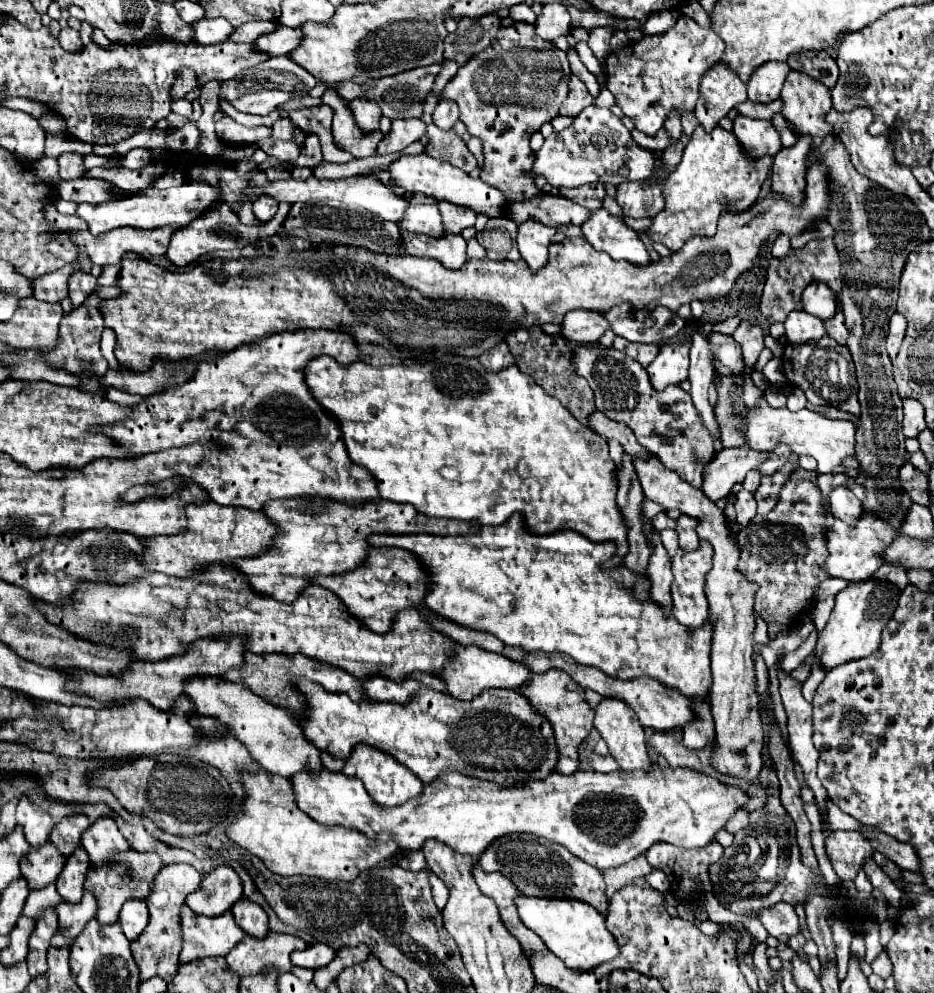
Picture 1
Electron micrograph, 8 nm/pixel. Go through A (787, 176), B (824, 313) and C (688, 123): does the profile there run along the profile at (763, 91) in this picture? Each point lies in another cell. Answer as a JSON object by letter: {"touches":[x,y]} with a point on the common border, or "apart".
{"A":"apart","B":"apart","C":"apart"}

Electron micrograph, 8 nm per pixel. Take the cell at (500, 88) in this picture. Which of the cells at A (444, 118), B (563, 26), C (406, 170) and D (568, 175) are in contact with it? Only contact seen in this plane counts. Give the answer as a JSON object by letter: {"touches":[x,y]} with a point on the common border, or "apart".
{"A":{"touches":[456,104]},"B":{"touches":[539,35]},"C":{"touches":[494,187]},"D":{"touches":[531,167]}}

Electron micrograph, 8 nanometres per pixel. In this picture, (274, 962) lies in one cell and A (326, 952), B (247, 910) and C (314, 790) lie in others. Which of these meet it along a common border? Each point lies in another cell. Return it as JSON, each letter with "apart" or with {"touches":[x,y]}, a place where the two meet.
{"A":{"touches":[295,951]},"B":{"touches":[256,936]},"C":"apart"}

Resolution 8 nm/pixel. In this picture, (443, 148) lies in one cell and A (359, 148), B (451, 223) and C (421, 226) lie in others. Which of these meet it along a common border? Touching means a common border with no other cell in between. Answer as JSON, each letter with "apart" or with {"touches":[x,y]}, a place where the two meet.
{"A":"apart","B":"apart","C":"apart"}

